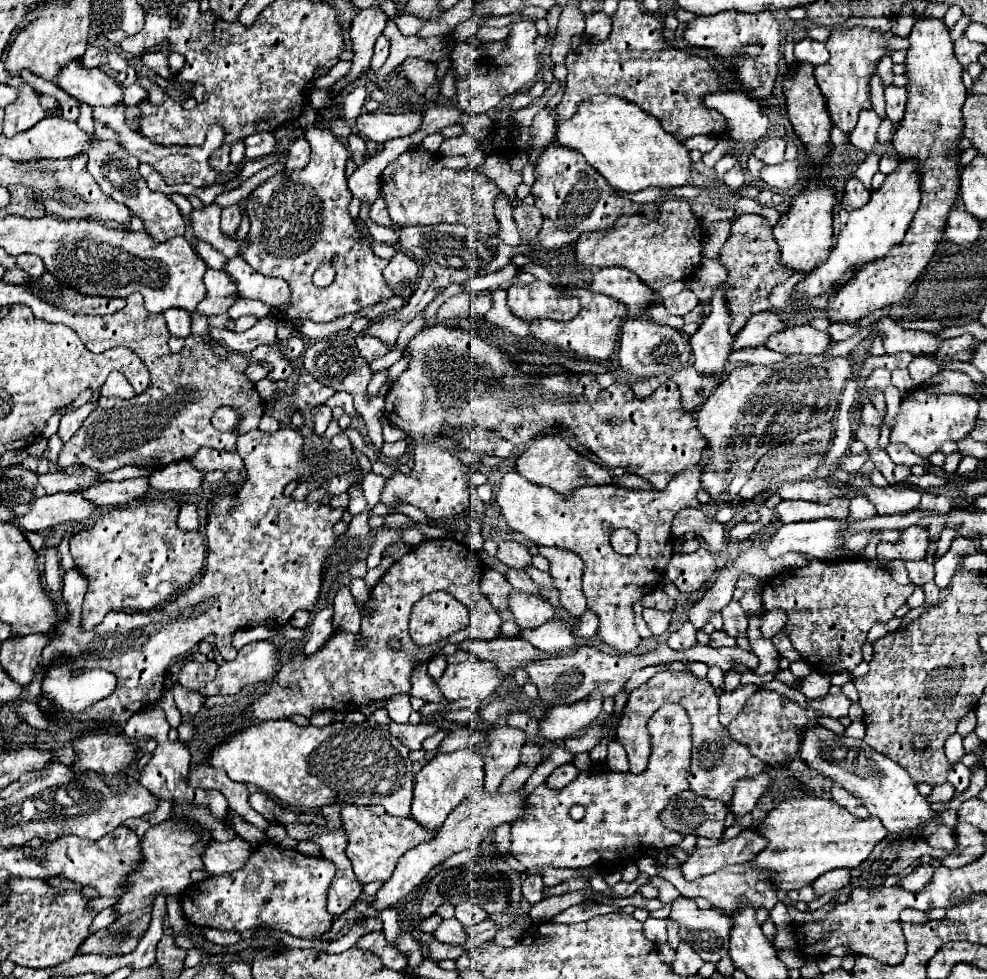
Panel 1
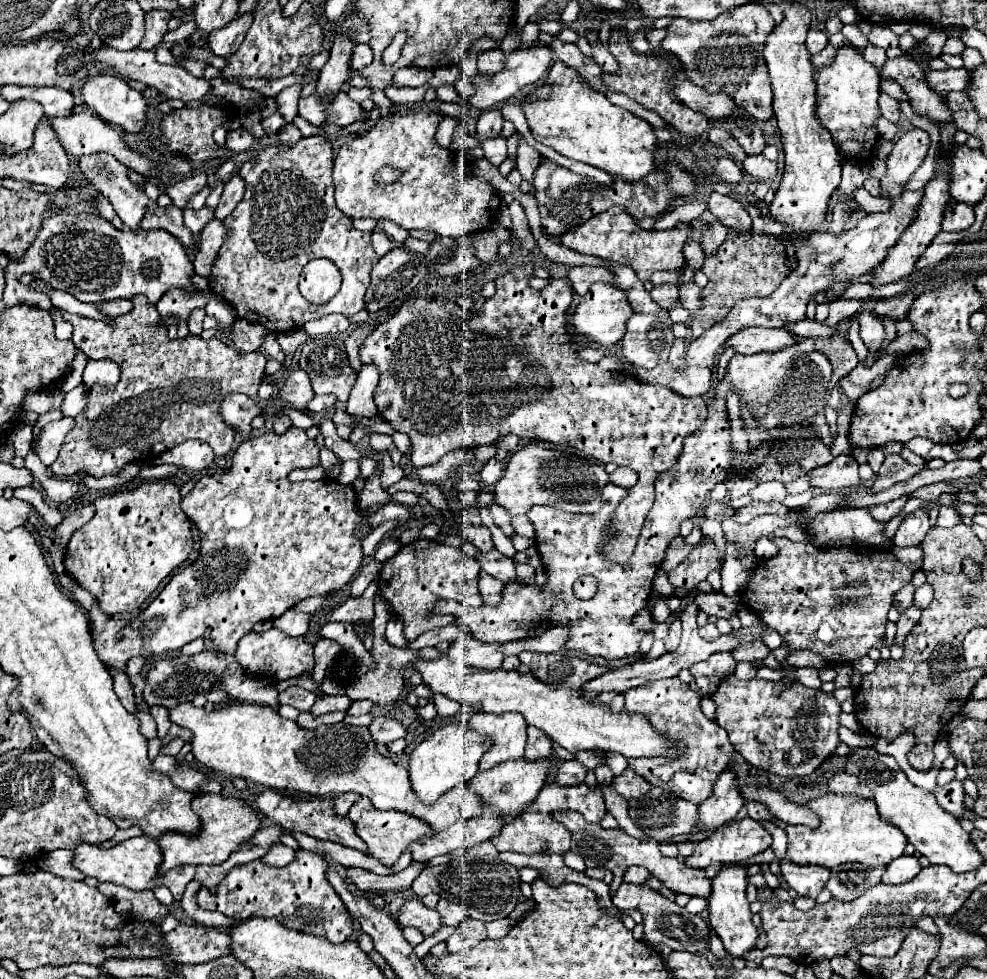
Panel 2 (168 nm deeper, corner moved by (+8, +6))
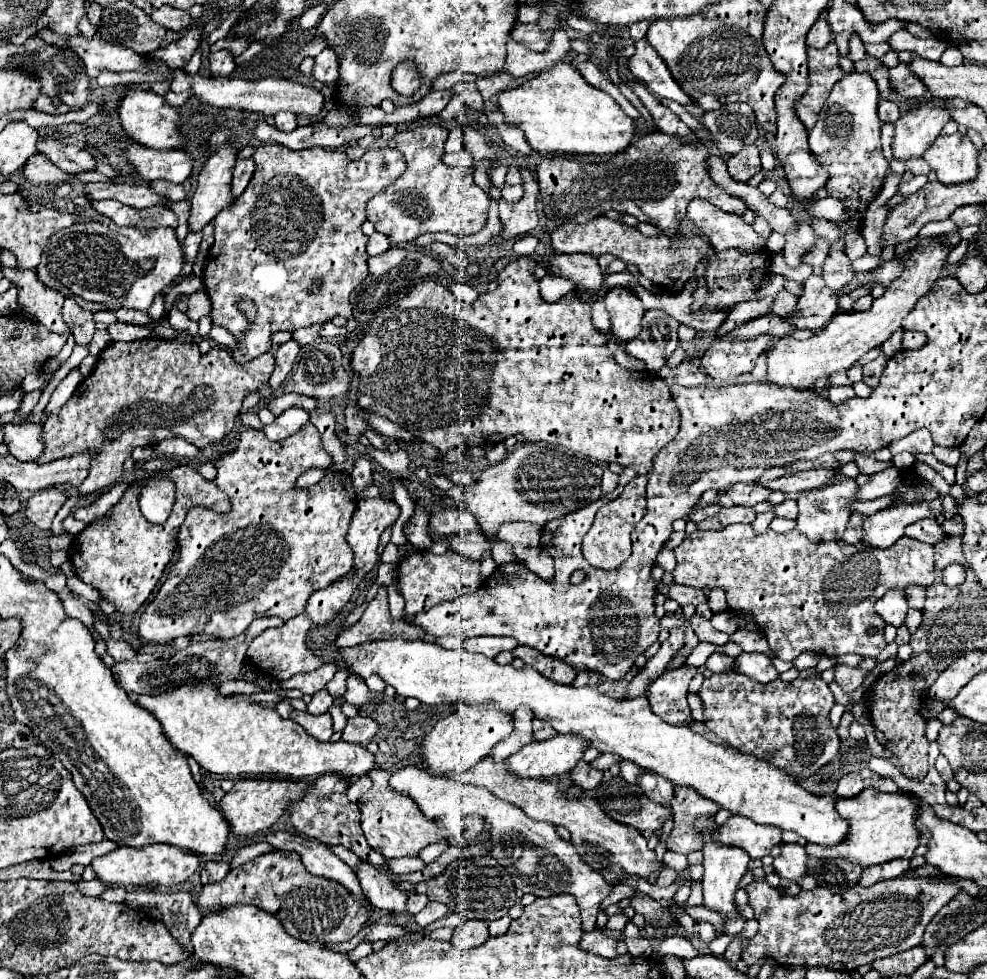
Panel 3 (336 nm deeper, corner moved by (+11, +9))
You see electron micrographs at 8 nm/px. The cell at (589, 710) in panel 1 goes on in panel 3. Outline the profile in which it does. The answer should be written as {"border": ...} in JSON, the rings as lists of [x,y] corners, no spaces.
{"border":[[[713,588],[709,592],[709,608],[717,614],[717,612],[723,612],[727,608],[727,602],[725,602],[725,590],[721,588]]]}

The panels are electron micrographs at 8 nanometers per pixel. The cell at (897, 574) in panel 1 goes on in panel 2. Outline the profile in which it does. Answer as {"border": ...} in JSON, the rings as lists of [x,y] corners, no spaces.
{"border":[[[906,585],[906,587],[902,587],[902,589],[894,595],[893,602],[898,603],[898,611],[904,613],[904,611],[912,605],[913,599],[914,587],[912,587],[912,585]]]}

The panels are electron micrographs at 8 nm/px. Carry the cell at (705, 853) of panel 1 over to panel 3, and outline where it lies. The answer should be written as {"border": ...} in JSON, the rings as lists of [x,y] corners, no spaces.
{"border":[[[733,814],[711,834],[711,838],[725,846],[737,846],[751,858],[763,858],[775,844],[781,842],[781,828],[761,826],[749,818]]]}

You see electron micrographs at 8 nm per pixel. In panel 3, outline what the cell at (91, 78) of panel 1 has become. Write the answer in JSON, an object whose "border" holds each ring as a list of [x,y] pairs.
{"border":[[[125,90],[125,96],[119,100],[117,106],[117,116],[119,122],[123,126],[123,130],[135,140],[141,142],[147,148],[157,148],[157,150],[165,150],[165,148],[181,148],[183,140],[177,132],[177,124],[179,124],[179,114],[173,106],[165,104],[163,96],[147,92],[147,90]]]}

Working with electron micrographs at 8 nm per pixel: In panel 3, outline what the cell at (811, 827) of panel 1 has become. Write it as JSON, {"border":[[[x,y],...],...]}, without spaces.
{"border":[[[867,788],[853,798],[835,796],[835,806],[839,810],[837,814],[841,814],[841,818],[849,822],[849,838],[829,848],[813,846],[811,842],[807,842],[805,850],[809,856],[817,856],[817,858],[841,856],[841,858],[849,858],[851,862],[859,862],[863,868],[873,864],[883,864],[895,858],[907,858],[907,860],[913,858],[913,852],[919,846],[919,832],[915,828],[917,806],[911,798],[899,792],[885,794],[875,788]]]}

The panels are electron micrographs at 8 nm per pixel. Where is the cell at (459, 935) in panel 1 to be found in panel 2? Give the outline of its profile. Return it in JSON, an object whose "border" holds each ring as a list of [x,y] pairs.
{"border":[[[410,897],[404,901],[404,905],[398,911],[398,923],[402,927],[416,927],[426,937],[436,933],[440,929],[440,915],[434,909],[426,909],[420,899]]]}

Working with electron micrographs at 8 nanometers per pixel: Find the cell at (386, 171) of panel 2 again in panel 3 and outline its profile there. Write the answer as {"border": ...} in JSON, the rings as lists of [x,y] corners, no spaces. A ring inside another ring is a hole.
{"border":[[[263,144],[255,150],[253,154],[253,160],[255,160],[255,174],[245,190],[245,194],[241,194],[241,198],[237,198],[231,206],[227,206],[225,210],[221,210],[221,214],[217,214],[215,218],[215,242],[209,250],[209,260],[205,264],[205,270],[203,270],[203,286],[205,286],[205,292],[209,294],[211,302],[213,302],[213,310],[211,310],[211,318],[213,318],[213,324],[219,324],[223,328],[227,328],[239,342],[239,352],[233,352],[233,358],[241,364],[257,358],[259,354],[267,352],[271,348],[271,342],[269,342],[269,336],[271,332],[279,332],[279,330],[297,330],[297,328],[305,328],[305,326],[313,326],[313,324],[319,324],[319,322],[329,322],[331,318],[335,316],[343,316],[343,318],[351,318],[351,302],[349,302],[349,294],[367,278],[367,260],[369,260],[369,254],[365,250],[365,244],[367,244],[367,236],[361,232],[361,224],[365,222],[365,202],[375,196],[377,192],[381,192],[383,188],[391,186],[403,172],[405,172],[405,158],[401,152],[393,150],[393,148],[383,148],[383,150],[369,150],[367,154],[364,154],[357,161],[347,160],[345,152],[329,152],[327,148],[309,148],[309,150],[299,150],[299,152],[293,152],[289,150],[287,146],[282,144]],[[315,278],[323,278],[321,280],[321,292],[317,296],[311,296],[307,294],[307,288],[309,284],[315,280]],[[239,300],[251,300],[255,306],[257,306],[257,314],[255,314],[255,320],[253,324],[247,322],[245,318],[245,312],[239,310],[237,302]]]}

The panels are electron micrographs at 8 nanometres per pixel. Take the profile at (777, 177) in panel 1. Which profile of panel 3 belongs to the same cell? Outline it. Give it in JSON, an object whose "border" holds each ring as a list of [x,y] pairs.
{"border":[[[747,146],[747,148],[743,148],[739,154],[731,156],[731,158],[727,160],[727,166],[729,166],[729,174],[731,174],[735,180],[747,182],[753,174],[761,172],[759,150],[757,150],[755,146]]]}

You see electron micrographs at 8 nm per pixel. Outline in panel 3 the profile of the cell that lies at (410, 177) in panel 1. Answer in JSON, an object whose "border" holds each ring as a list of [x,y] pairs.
{"border":[[[427,124],[397,132],[393,140],[377,138],[371,146],[347,146],[345,154],[349,160],[359,160],[367,150],[395,148],[407,160],[405,174],[395,180],[387,190],[375,194],[367,202],[367,220],[375,224],[375,230],[389,236],[397,244],[407,244],[415,236],[425,232],[449,232],[455,236],[477,234],[487,220],[489,194],[479,188],[469,172],[455,166],[447,166],[443,158],[443,146],[447,140],[447,128],[439,124]]]}

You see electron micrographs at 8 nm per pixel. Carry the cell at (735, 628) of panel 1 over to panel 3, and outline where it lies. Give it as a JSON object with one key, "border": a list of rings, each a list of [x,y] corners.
{"border":[[[659,582],[659,590],[663,594],[667,594],[669,598],[677,600],[681,606],[687,606],[687,604],[705,604],[707,602],[707,596],[703,590],[697,590],[697,588],[691,588],[691,586],[681,586],[681,584],[671,584],[671,586],[665,586],[663,582]]]}

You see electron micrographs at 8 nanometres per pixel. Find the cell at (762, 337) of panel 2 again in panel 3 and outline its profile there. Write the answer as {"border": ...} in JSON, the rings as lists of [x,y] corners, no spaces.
{"border":[[[761,334],[749,340],[715,340],[701,358],[701,366],[713,378],[733,382],[735,376],[751,372],[759,354],[769,346],[771,336]]]}

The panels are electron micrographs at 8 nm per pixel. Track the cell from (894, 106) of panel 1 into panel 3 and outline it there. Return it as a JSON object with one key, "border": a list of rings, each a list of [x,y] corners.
{"border":[[[881,98],[879,100],[879,118],[881,118],[881,122],[897,122],[897,118],[899,118],[901,114],[899,114],[899,106],[893,102],[893,100],[885,100],[885,98]]]}

